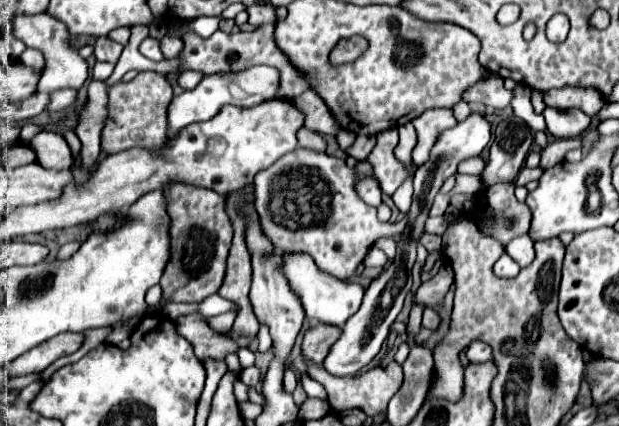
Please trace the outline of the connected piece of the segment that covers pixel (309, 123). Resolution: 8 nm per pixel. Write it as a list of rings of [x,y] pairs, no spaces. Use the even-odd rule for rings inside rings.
[[[307,91],[301,93],[299,97],[291,99],[293,105],[297,105],[297,109],[301,113],[305,113],[305,127],[315,131],[315,133],[329,133],[329,135],[337,135],[339,125],[333,119],[331,111],[327,109],[327,105],[323,103],[321,97],[317,97],[315,91]]]

